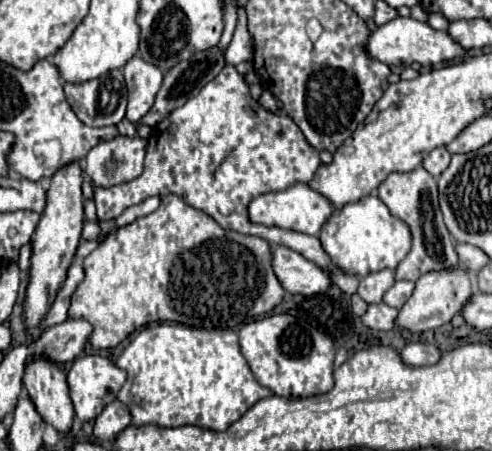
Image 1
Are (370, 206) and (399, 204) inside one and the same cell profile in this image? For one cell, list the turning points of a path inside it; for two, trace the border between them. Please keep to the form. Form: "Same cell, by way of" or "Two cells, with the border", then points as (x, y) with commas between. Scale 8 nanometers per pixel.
Two cells, with the border (375, 193), (384, 202), (384, 205), (388, 207), (390, 213), (394, 217), (402, 219), (410, 228), (412, 246), (407, 257), (404, 259)

